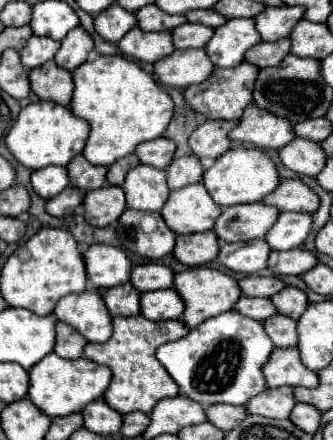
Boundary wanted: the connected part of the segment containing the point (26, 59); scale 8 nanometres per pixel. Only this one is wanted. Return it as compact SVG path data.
M31 37L21 51L21 63L25 69L35 69L45 61L51 61L59 49L59 43L49 37Z

